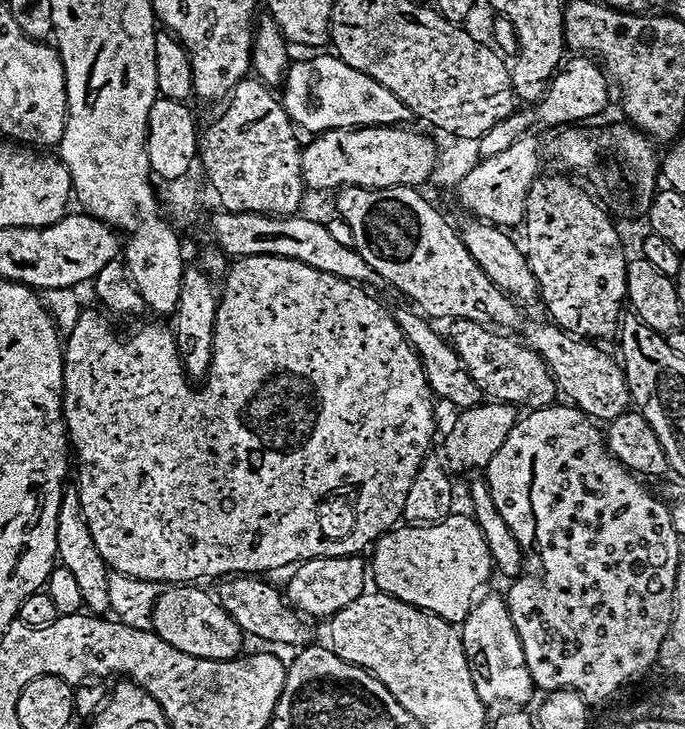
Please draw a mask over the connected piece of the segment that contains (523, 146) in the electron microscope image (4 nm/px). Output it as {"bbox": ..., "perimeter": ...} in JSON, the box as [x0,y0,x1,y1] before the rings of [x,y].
{"bbox":[458,134,540,230],"perimeter":[[[525,134],[514,141],[502,154],[485,156],[462,178],[458,187],[460,204],[473,217],[505,230],[523,225],[526,198],[530,186],[536,180],[540,168],[540,152],[531,134]]]}

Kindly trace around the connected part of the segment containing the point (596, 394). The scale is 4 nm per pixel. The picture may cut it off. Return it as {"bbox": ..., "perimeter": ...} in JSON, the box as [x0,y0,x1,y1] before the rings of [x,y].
{"bbox":[523,322,630,422],"perimeter":[[[551,322],[530,325],[525,330],[524,336],[523,339],[528,347],[533,348],[548,365],[548,371],[552,373],[557,389],[563,395],[565,392],[572,399],[569,401],[585,416],[596,422],[600,422],[599,420],[607,422],[629,411],[630,404],[626,399],[628,382],[625,379],[614,380],[598,367],[606,356],[605,353],[596,349],[599,347],[583,338],[575,338],[563,332]]]}

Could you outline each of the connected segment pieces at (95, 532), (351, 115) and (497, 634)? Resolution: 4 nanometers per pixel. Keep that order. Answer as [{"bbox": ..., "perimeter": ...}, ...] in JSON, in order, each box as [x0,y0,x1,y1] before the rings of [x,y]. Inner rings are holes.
[{"bbox":[62,256,437,586],"perimeter":[[[242,256],[235,261],[236,264],[227,269],[223,277],[223,290],[219,293],[216,305],[216,321],[214,322],[214,350],[212,351],[212,365],[206,379],[203,381],[201,392],[192,392],[193,385],[186,379],[181,367],[180,357],[176,354],[176,341],[172,339],[172,333],[167,327],[160,324],[148,324],[140,328],[129,340],[112,340],[112,332],[108,324],[96,312],[81,311],[72,332],[67,333],[62,344],[62,355],[64,358],[64,378],[62,381],[62,407],[64,409],[64,427],[68,433],[71,451],[74,460],[80,463],[80,469],[76,472],[75,487],[80,494],[80,505],[84,511],[84,520],[88,523],[90,534],[94,538],[94,546],[98,546],[98,554],[103,558],[112,572],[121,572],[127,576],[133,576],[139,580],[155,580],[164,586],[184,586],[189,582],[200,582],[203,576],[220,576],[228,578],[233,574],[268,574],[271,568],[284,568],[295,566],[303,561],[312,560],[316,556],[355,556],[363,553],[363,548],[375,545],[376,541],[385,532],[397,527],[398,521],[404,515],[404,503],[406,493],[410,491],[410,482],[414,482],[414,474],[418,474],[420,465],[424,463],[429,455],[428,447],[432,444],[432,432],[437,431],[436,419],[432,415],[434,397],[428,389],[428,383],[424,377],[423,366],[420,358],[402,330],[396,325],[395,315],[387,312],[372,296],[363,292],[365,289],[359,283],[352,283],[334,274],[323,273],[313,266],[304,265],[300,261],[287,260],[285,257],[274,256]],[[208,448],[212,451],[212,464],[208,461]]]},{"bbox":[282,54,409,134],"perimeter":[[[335,54],[327,55],[313,60],[293,59],[284,73],[282,103],[297,129],[319,134],[335,128],[387,128],[403,125],[407,121],[404,119],[409,119],[408,108],[382,82],[346,66]]]},{"bbox":[459,592,534,706],"perimeter":[[[492,592],[489,596],[481,595],[473,603],[468,616],[459,625],[460,641],[464,647],[464,653],[470,666],[470,674],[474,678],[474,690],[478,690],[478,698],[484,705],[504,704],[500,706],[524,706],[524,703],[531,698],[534,693],[534,685],[530,678],[530,670],[526,666],[526,658],[522,650],[522,642],[516,633],[516,624],[512,621],[512,612],[508,604],[499,596]]]}]

